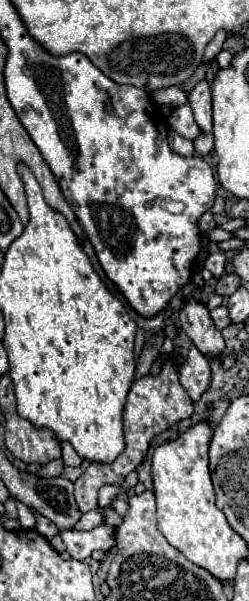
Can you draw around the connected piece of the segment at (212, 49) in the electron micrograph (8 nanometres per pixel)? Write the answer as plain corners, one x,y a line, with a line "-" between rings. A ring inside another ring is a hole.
220,30
220,32
212,38
212,42
206,46
206,52
204,52
204,62
210,62
212,58
216,58
216,54
222,50
222,44
224,44
226,36
228,36
228,32
226,32
226,30

